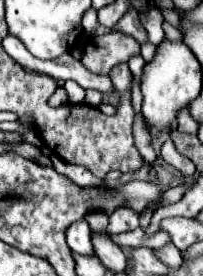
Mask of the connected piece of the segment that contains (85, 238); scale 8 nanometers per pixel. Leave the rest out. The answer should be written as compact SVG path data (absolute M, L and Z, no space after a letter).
M77 220L67 228L67 244L73 252L91 256L93 254L93 244L91 244L91 228L85 220Z

